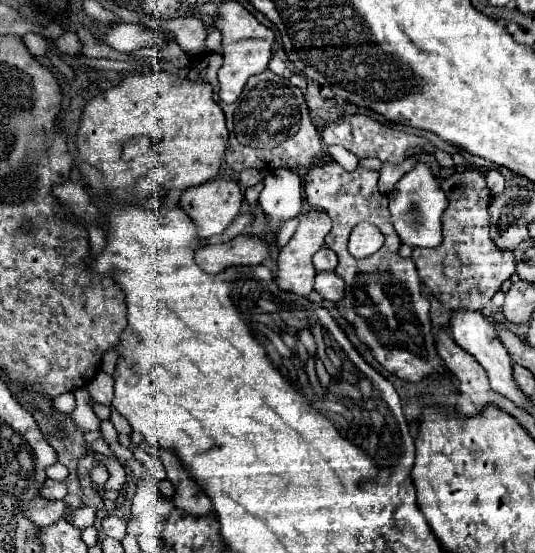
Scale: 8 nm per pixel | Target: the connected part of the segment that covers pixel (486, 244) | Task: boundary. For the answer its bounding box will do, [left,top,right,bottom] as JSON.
[413,171,515,309]

